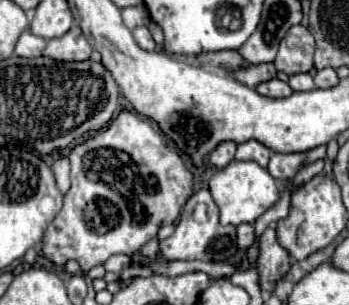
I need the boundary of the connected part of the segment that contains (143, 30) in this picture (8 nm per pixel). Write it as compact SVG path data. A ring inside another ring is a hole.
M137 26L137 28L133 30L133 36L135 36L137 44L139 44L143 50L153 50L153 48L155 48L155 42L153 42L147 26Z

